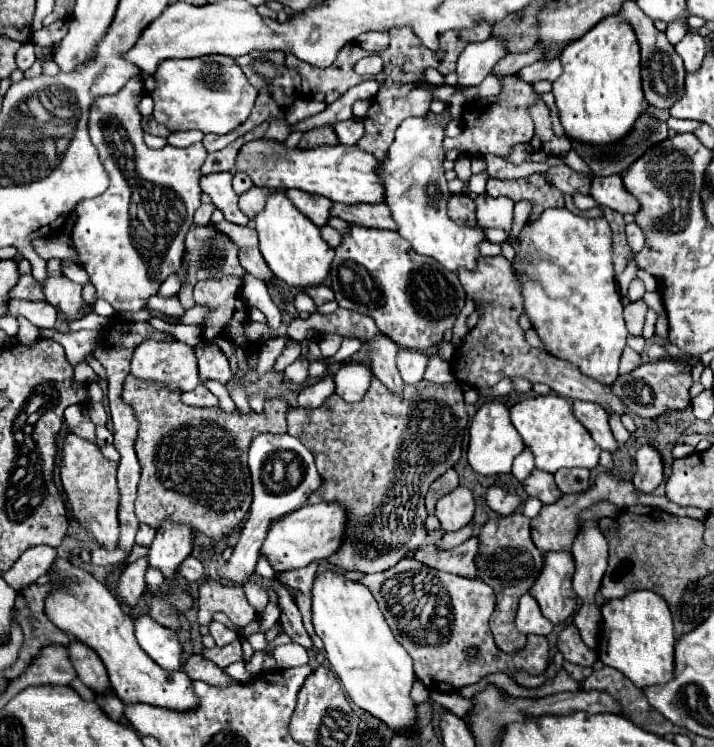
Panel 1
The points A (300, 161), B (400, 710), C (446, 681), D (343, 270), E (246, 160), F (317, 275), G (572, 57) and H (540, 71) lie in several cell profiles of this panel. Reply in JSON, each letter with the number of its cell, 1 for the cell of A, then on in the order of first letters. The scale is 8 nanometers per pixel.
{"A":1,"B":2,"C":3,"D":4,"E":1,"F":5,"G":6,"H":7}

